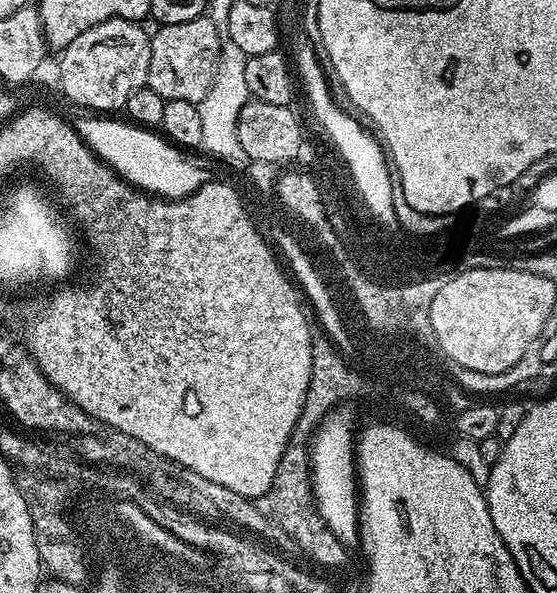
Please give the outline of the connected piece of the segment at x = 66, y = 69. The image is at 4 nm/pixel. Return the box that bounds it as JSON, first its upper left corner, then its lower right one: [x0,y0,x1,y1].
[58,18,151,114]

